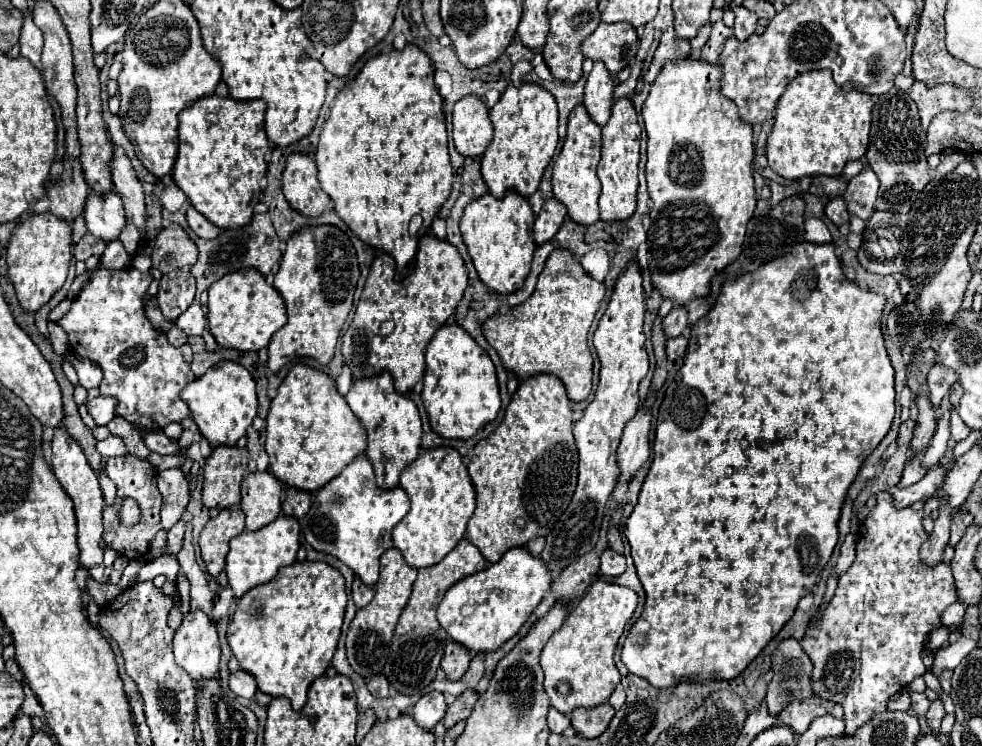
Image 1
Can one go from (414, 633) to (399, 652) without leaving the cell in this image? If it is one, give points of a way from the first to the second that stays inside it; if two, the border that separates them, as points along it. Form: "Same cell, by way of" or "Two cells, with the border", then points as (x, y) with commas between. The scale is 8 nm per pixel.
Same cell, by way of (409, 644)

